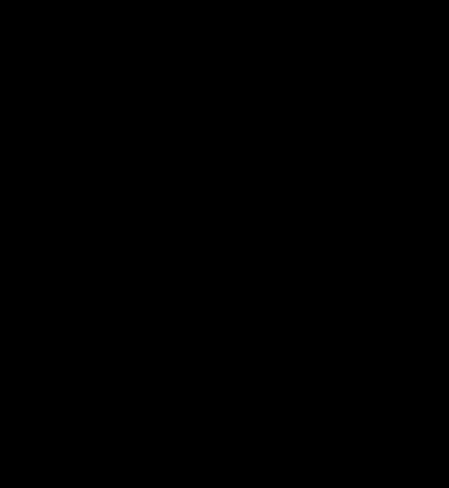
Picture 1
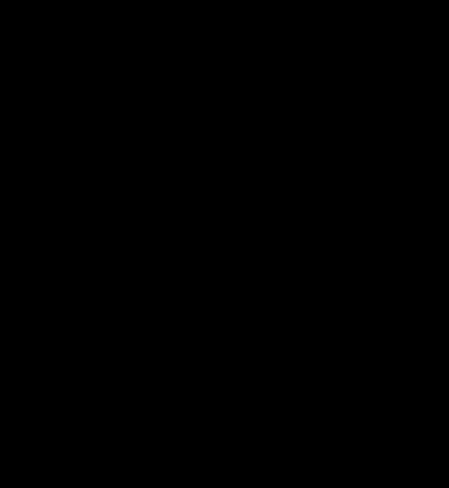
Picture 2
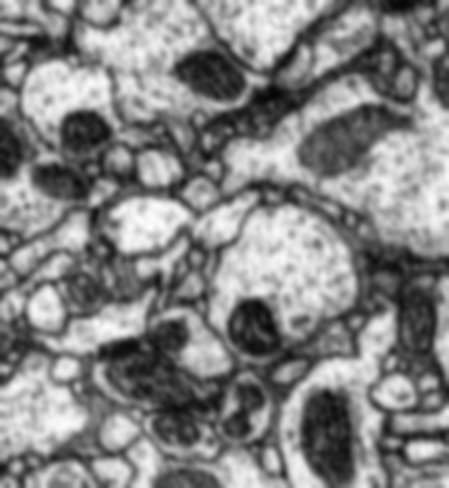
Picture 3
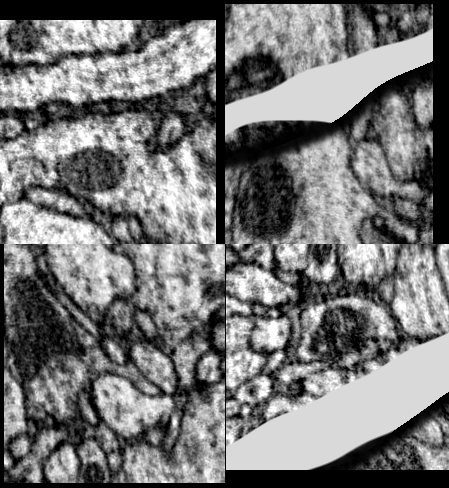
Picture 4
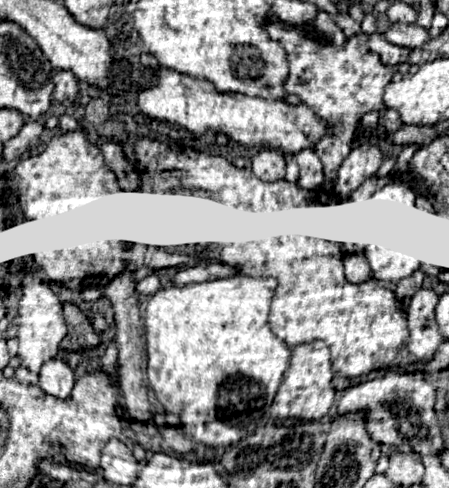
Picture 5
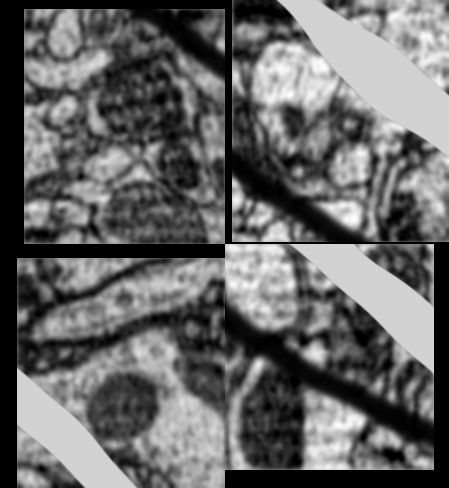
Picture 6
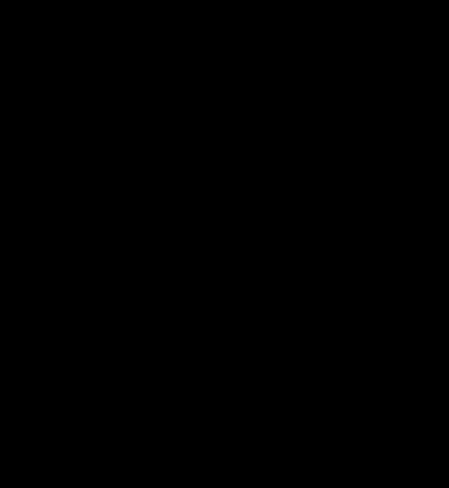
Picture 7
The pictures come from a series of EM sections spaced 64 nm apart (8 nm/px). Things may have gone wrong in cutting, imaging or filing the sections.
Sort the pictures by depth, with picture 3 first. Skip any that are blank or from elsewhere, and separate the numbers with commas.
3, 6, 4, 5

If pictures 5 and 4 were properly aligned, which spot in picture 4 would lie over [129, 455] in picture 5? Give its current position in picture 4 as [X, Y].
[363, 148]

